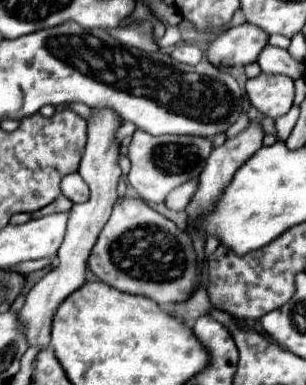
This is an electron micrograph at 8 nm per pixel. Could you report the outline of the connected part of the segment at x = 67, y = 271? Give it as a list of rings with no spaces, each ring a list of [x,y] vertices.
[[[91,110],[91,116],[87,118],[87,148],[83,154],[83,160],[79,164],[79,174],[91,188],[91,198],[85,204],[75,204],[71,208],[69,224],[67,224],[67,234],[65,240],[59,248],[59,266],[53,268],[49,274],[43,276],[29,292],[27,300],[19,312],[19,318],[23,320],[27,328],[27,340],[31,346],[49,346],[51,340],[51,322],[55,316],[55,310],[61,306],[61,302],[81,288],[85,284],[85,270],[87,270],[87,258],[91,254],[91,248],[105,226],[107,218],[111,216],[111,210],[117,202],[117,180],[121,178],[121,168],[119,168],[119,144],[115,142],[115,134],[121,126],[119,114],[113,110]]]

